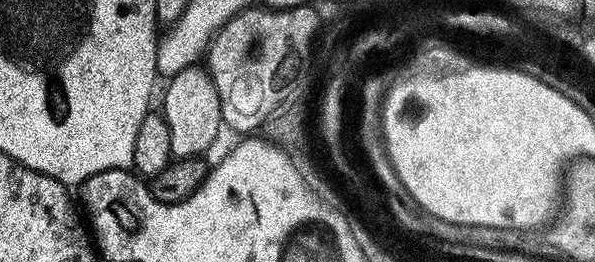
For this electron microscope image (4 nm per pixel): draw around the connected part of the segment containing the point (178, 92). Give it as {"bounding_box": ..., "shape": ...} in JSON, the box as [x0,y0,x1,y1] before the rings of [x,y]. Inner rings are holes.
{"bounding_box":[161,64,222,158],"shape":[[[193,64],[166,82],[161,114],[169,127],[172,158],[203,155],[222,125],[221,99],[206,68]]]}

